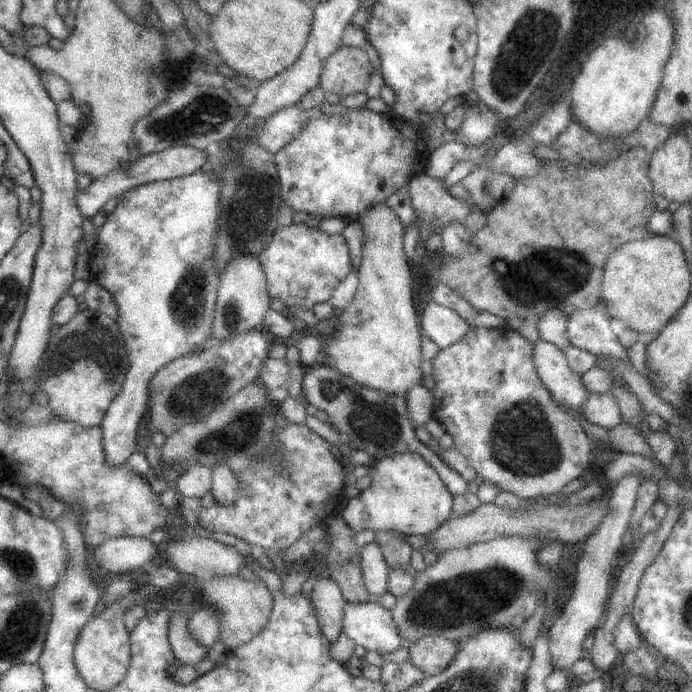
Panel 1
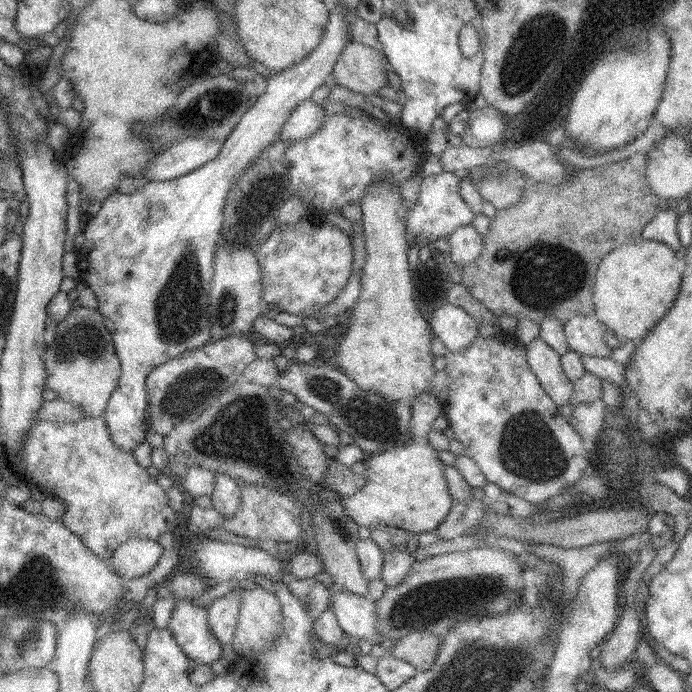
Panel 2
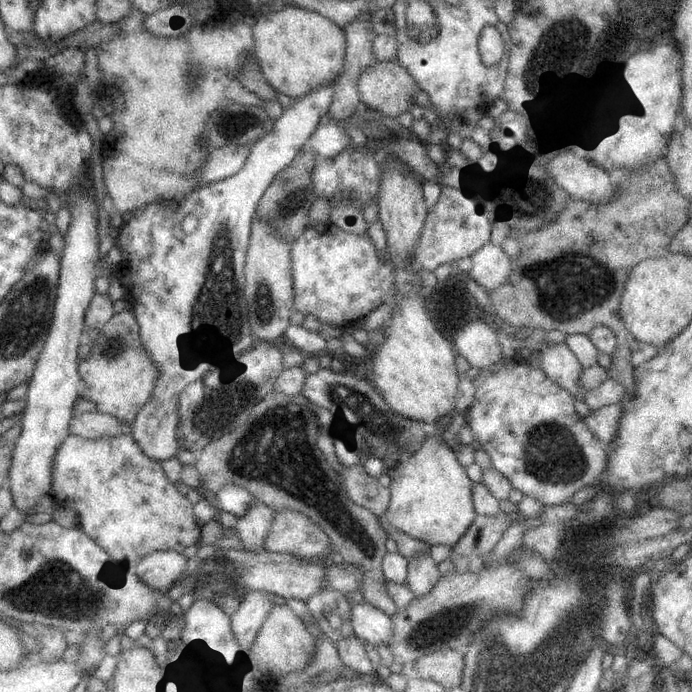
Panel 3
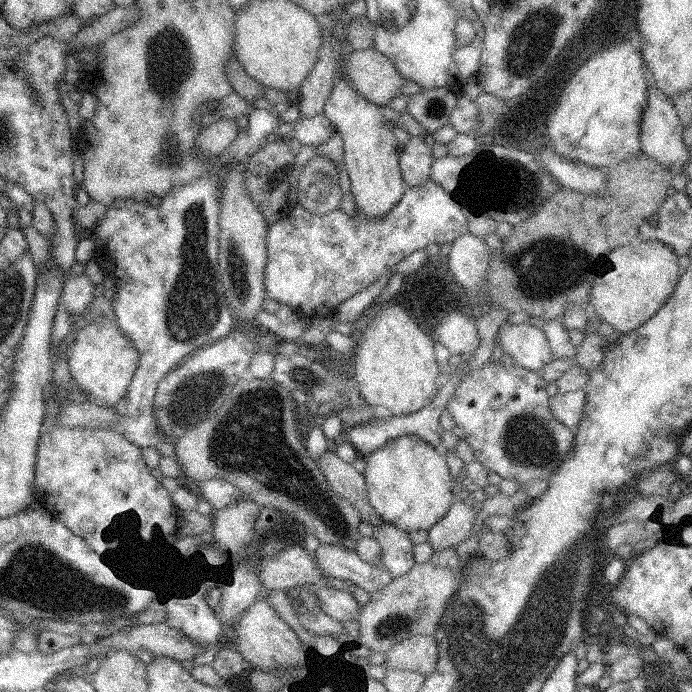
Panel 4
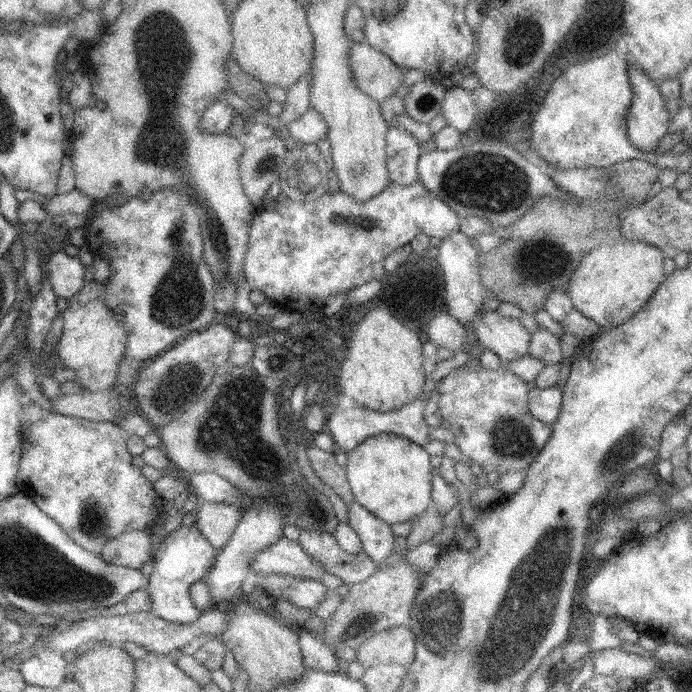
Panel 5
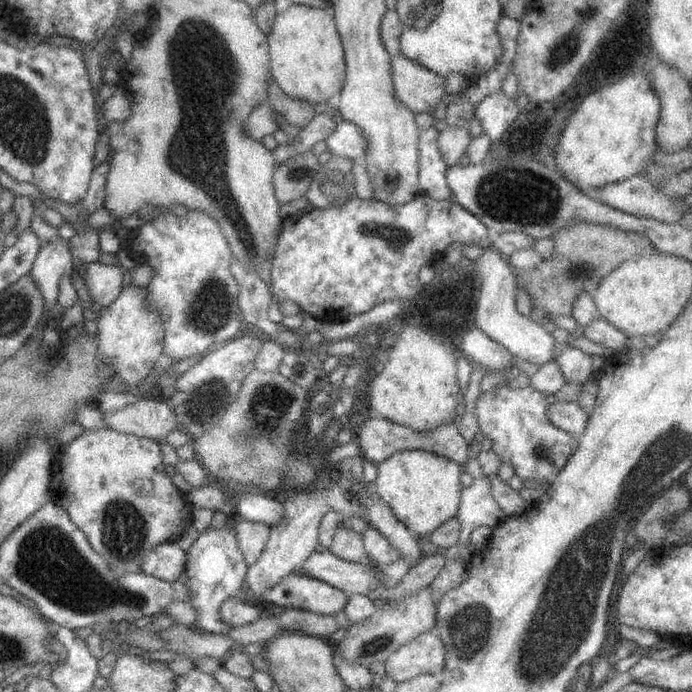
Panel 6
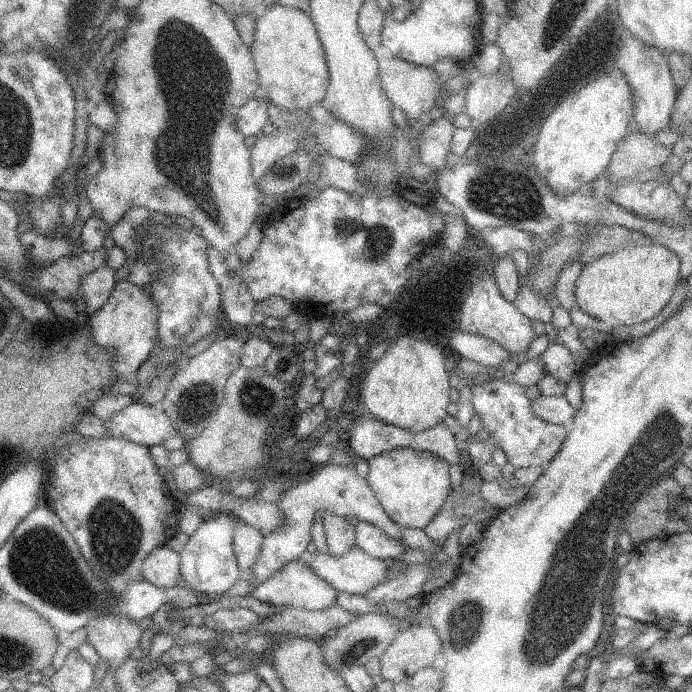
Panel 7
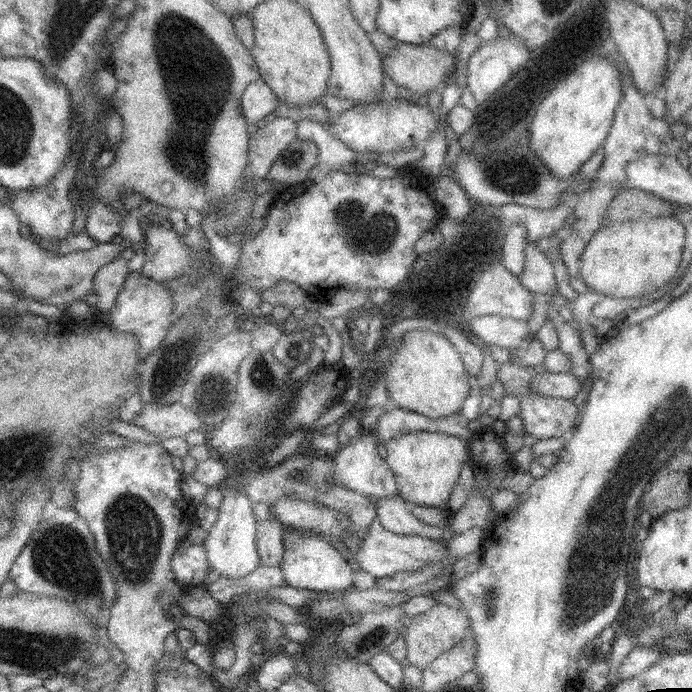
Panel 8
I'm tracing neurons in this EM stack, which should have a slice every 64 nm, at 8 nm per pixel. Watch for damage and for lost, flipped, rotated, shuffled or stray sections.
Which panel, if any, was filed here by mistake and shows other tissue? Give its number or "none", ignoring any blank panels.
none

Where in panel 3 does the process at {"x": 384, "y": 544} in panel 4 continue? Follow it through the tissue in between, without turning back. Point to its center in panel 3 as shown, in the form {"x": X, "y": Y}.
{"x": 423, "y": 574}

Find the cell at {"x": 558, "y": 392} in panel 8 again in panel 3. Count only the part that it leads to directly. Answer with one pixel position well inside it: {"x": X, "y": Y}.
{"x": 605, "y": 423}

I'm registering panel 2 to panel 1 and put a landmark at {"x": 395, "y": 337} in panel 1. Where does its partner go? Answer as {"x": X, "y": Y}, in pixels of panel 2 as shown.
{"x": 400, "y": 336}

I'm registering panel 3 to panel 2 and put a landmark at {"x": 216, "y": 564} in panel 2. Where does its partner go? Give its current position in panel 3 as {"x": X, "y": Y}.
{"x": 236, "y": 576}

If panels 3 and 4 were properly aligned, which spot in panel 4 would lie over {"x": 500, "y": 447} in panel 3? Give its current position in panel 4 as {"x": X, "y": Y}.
{"x": 475, "y": 434}

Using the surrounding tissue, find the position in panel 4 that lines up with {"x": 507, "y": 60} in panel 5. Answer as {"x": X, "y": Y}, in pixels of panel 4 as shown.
{"x": 518, "y": 65}

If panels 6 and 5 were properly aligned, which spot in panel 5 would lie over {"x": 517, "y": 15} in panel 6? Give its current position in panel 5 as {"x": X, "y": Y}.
{"x": 485, "y": 4}

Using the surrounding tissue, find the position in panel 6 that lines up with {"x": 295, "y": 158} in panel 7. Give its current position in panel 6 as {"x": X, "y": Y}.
{"x": 313, "y": 160}

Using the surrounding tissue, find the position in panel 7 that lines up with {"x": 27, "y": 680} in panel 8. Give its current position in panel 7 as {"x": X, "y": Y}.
{"x": 1, "y": 680}

